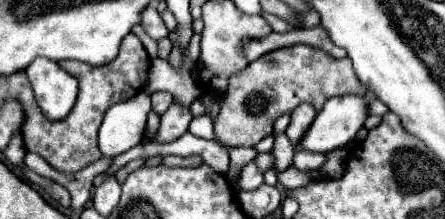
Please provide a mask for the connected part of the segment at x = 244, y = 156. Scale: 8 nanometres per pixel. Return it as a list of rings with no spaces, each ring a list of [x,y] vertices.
[[[230,148],[229,155],[230,166],[226,176],[228,179],[232,180],[245,165],[258,155],[258,152],[254,148]]]

